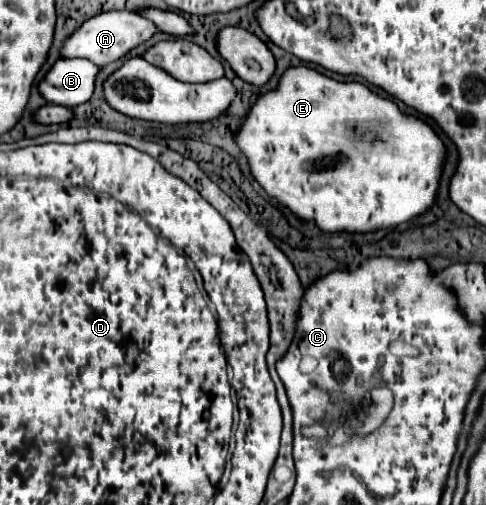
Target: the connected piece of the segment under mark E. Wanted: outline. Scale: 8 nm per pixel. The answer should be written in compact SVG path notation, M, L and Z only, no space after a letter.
M290 67L278 89L256 101L234 139L266 193L290 207L300 219L314 219L324 231L366 233L396 227L422 215L436 199L446 157L434 129L414 115L402 115L392 99L374 95L362 83L340 83L308 67Z

